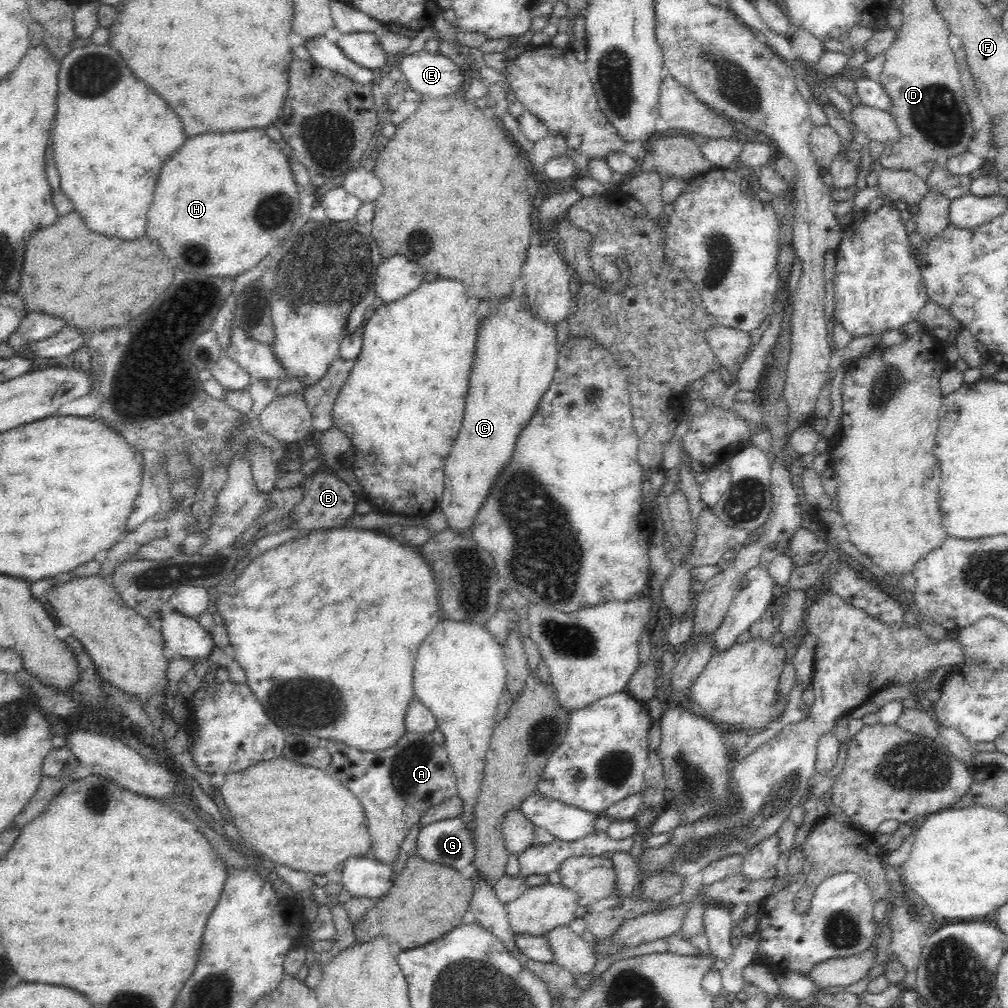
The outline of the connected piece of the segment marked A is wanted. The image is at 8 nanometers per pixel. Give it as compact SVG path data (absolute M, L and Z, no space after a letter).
M407 730L396 740L394 746L376 752L358 750L347 746L344 742L339 742L338 739L327 739L326 742L328 744L324 746L332 756L332 760L324 770L329 776L338 778L344 786L354 792L356 797L360 798L371 836L371 855L376 856L380 862L391 863L395 856L398 856L406 833L417 824L426 810L457 796L457 779L448 752L443 745L434 742L430 732Z

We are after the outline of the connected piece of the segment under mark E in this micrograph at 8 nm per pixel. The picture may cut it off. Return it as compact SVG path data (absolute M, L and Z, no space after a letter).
M422 49L403 56L397 66L402 80L406 80L419 97L443 97L463 90L464 71L441 54Z

